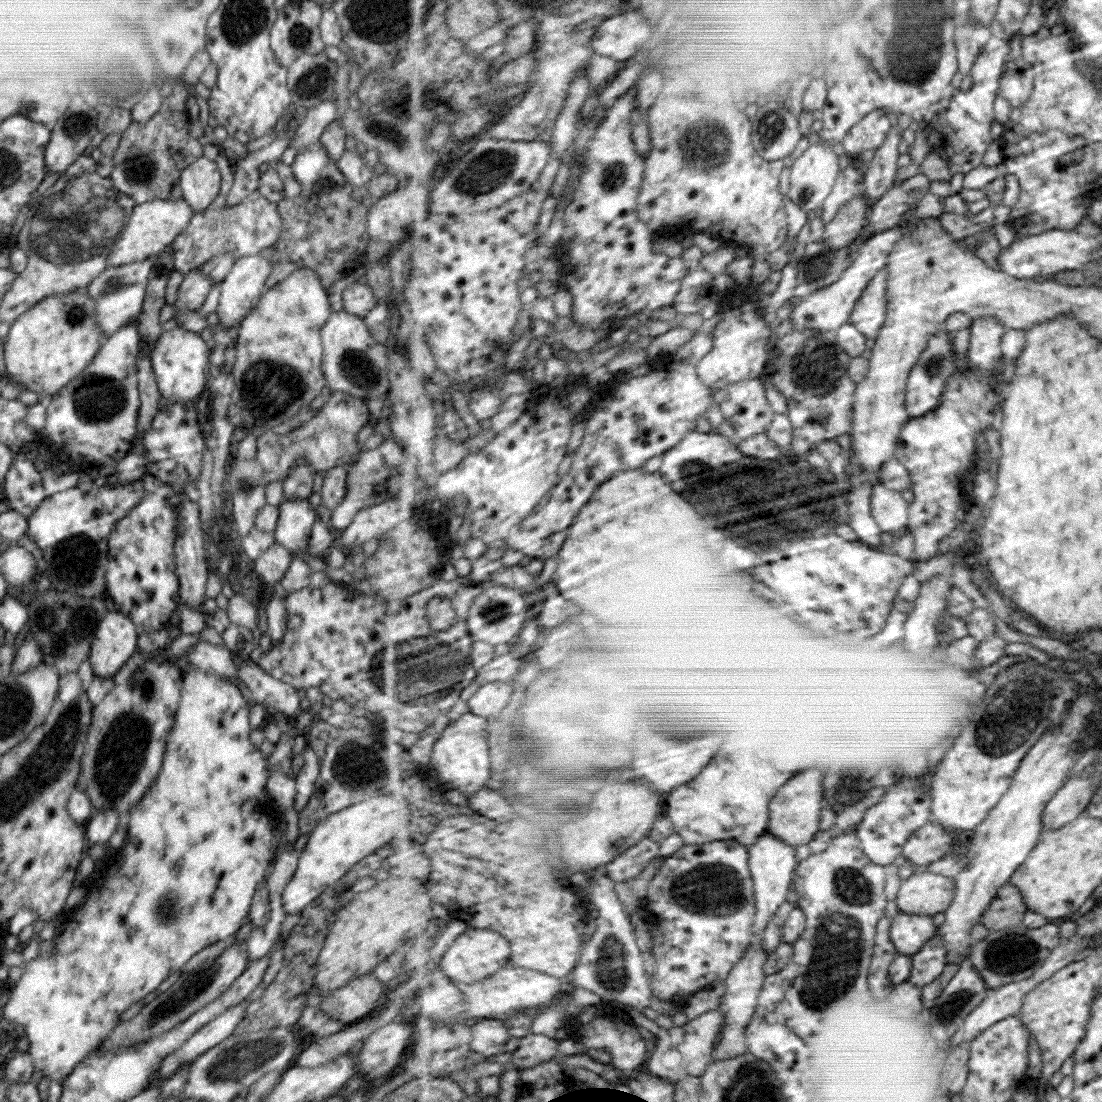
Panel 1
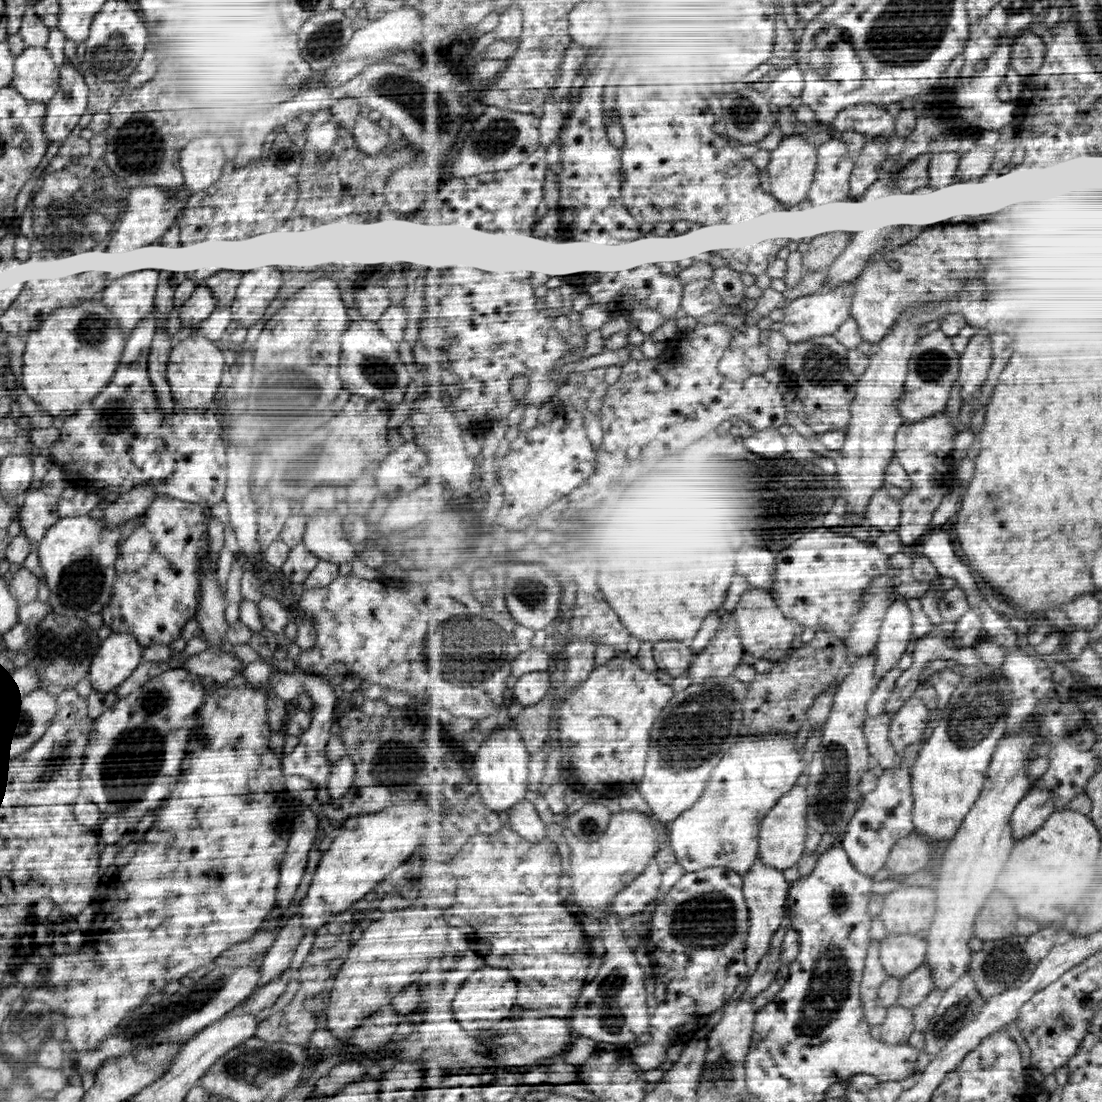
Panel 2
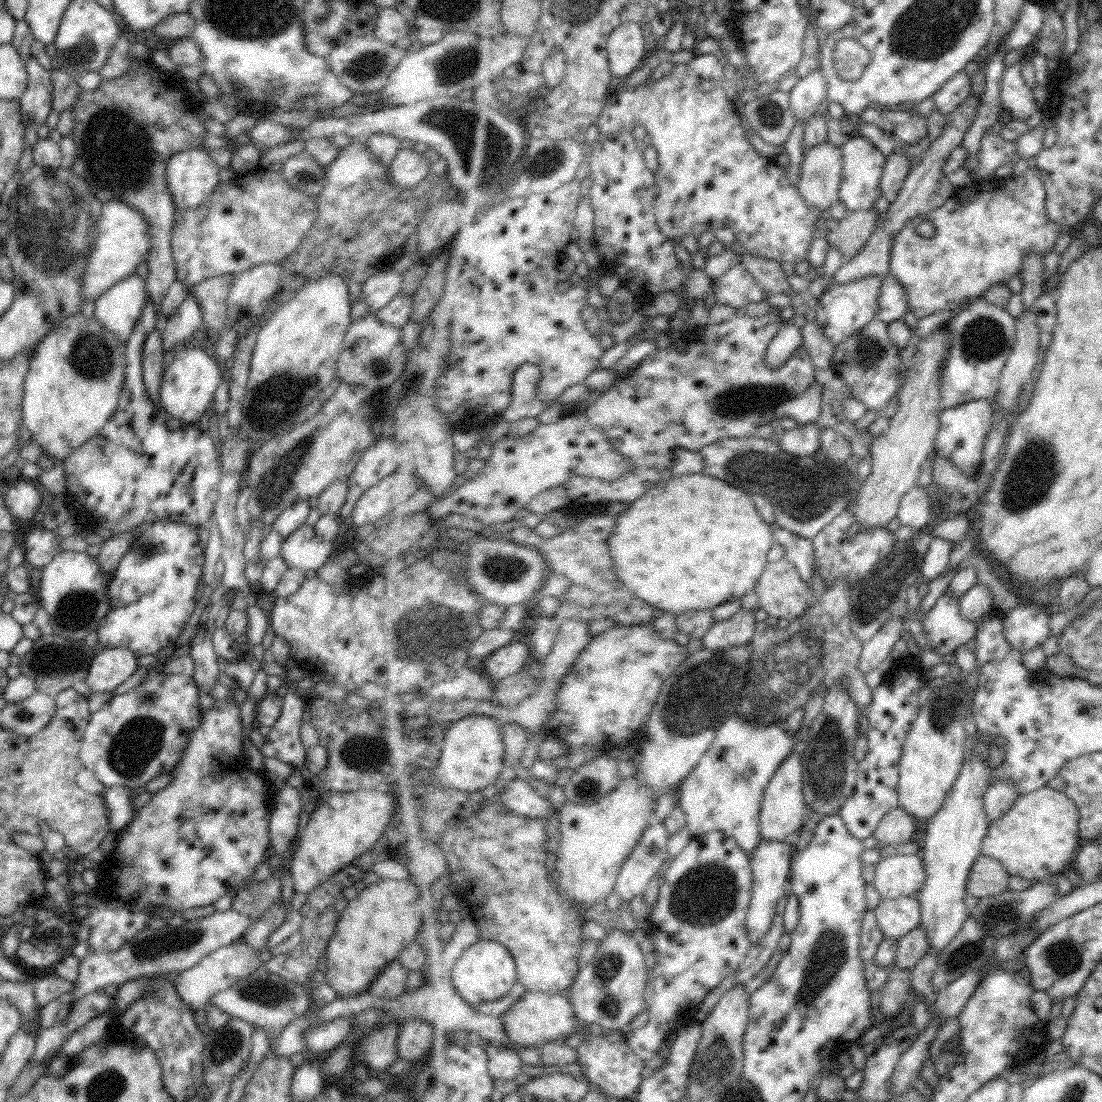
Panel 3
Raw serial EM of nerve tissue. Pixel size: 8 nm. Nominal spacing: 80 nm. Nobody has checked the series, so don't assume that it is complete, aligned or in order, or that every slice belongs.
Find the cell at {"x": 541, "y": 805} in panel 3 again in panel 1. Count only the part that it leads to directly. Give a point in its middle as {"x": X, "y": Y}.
{"x": 492, "y": 803}

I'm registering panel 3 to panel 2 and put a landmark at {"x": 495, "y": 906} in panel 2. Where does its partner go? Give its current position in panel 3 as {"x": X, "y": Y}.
{"x": 485, "y": 879}

